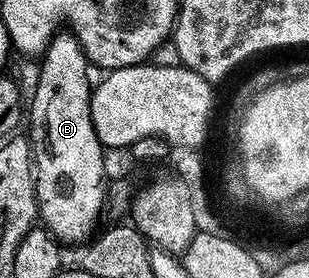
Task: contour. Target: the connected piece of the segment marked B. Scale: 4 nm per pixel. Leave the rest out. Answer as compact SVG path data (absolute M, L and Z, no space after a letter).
M58 31L49 41L40 58L41 70L37 73L37 86L33 89L33 102L27 105L27 136L33 149L33 180L37 183L37 212L39 221L52 237L66 246L80 246L94 236L97 220L102 219L106 208L107 176L105 177L105 154L101 141L92 125L89 98L91 66L85 58L83 47L68 31Z

